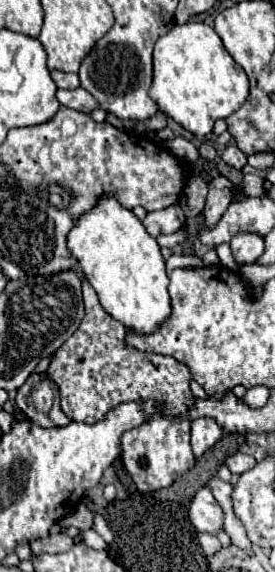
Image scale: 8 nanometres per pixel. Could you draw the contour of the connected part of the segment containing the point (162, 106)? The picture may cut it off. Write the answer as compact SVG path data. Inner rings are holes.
M187 22L183 26L173 26L165 36L155 42L153 50L153 84L149 88L149 96L157 102L159 110L181 124L185 130L203 138L213 130L215 120L227 118L235 110L243 106L249 94L249 80L243 68L233 60L233 56L225 50L217 32L203 22Z

